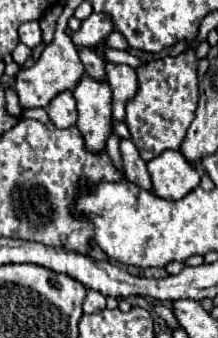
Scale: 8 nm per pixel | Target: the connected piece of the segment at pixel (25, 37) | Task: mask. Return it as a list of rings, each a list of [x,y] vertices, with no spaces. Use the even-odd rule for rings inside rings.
[[[29,21],[29,23],[23,23],[19,27],[19,39],[21,43],[25,43],[27,47],[37,47],[43,43],[43,33],[41,33],[41,27],[37,21]]]

